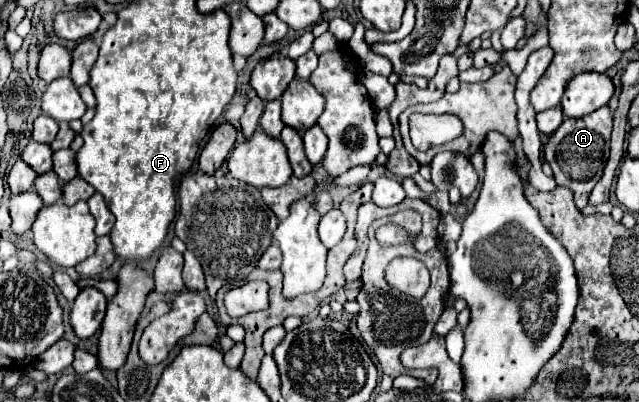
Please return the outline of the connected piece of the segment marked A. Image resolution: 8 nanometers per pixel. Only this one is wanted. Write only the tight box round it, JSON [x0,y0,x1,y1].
[544,106,612,210]

